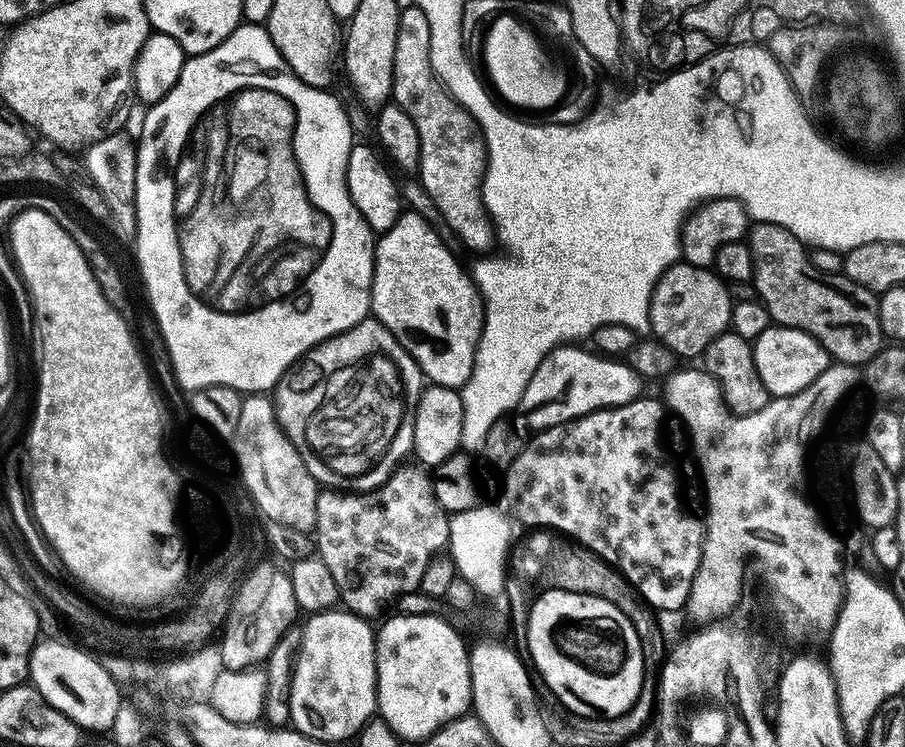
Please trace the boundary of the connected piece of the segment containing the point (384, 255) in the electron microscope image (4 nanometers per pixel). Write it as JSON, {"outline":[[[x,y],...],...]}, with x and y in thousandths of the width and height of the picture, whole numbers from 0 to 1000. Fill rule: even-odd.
{"outline":[[[451,281],[442,288],[440,297],[435,297],[435,303],[431,303],[429,311],[423,312],[415,324],[415,355],[413,356],[413,367],[411,368],[411,410],[410,422],[414,427],[421,428],[427,436],[427,442],[431,442],[431,447],[435,447],[435,452],[440,452],[440,458],[446,465],[457,481],[460,481],[460,491],[470,505],[473,503],[478,515],[487,519],[509,521],[519,506],[519,495],[524,490],[524,479],[526,478],[526,465],[530,456],[530,448],[535,440],[535,402],[530,398],[530,387],[527,386],[525,375],[522,373],[518,360],[508,355],[508,348],[491,328],[491,321],[463,289],[462,285],[455,284],[460,281]]]}

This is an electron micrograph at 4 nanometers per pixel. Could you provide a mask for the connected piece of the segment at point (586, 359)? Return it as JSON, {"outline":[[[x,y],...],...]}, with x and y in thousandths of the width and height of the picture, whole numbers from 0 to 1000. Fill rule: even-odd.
{"outline":[[[613,466],[597,486],[594,495],[590,495],[590,506],[586,506],[572,548],[573,556],[579,556],[581,572],[592,578],[601,578],[604,573],[618,574],[666,546],[685,546],[708,529],[709,505],[698,493],[697,486],[665,477],[646,466]]]}

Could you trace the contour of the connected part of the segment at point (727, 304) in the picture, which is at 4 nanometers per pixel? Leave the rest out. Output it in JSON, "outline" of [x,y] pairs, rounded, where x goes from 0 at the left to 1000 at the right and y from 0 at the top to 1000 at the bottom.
{"outline":[[[748,351],[734,363],[720,390],[716,424],[720,432],[719,448],[744,473],[754,477],[777,478],[779,470],[809,431],[809,402],[804,380],[787,359]]]}

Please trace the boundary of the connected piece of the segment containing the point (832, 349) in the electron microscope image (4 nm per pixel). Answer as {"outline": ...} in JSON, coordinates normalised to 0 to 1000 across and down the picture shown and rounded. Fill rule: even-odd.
{"outline":[[[832,299],[824,317],[824,325],[831,331],[831,339],[834,343],[833,391],[846,410],[854,435],[864,439],[881,439],[895,447],[899,454],[906,456],[907,463],[920,483],[929,487],[954,490],[969,477],[978,459],[970,431],[969,392],[939,378],[930,367],[909,364],[901,359],[895,351],[894,333],[888,323],[877,313],[873,313],[873,308],[869,308],[864,303]]]}

